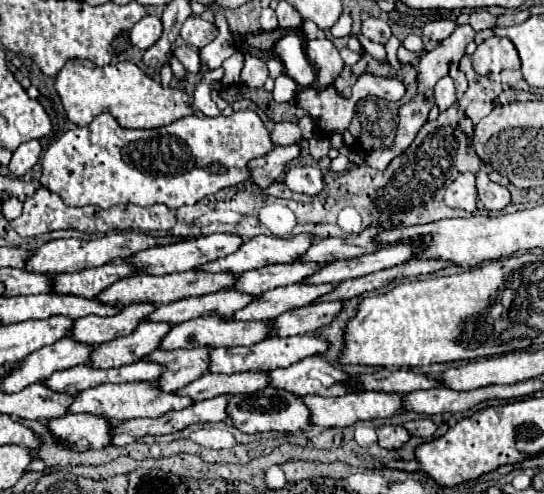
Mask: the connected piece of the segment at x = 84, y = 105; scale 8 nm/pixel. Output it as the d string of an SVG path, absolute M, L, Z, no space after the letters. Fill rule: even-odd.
M72 58L56 74L54 88L62 100L68 120L74 122L76 126L90 124L102 112L110 112L122 128L130 128L130 130L160 128L172 124L174 120L194 114L192 106L188 104L188 94L184 92L182 86L164 88L132 62L94 66L90 64L90 60Z

